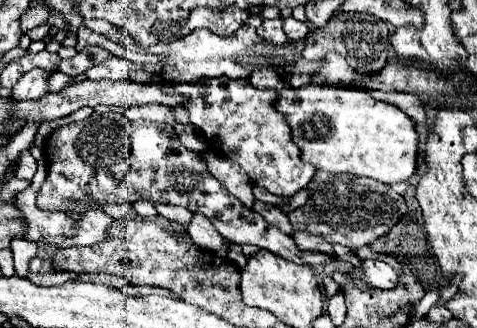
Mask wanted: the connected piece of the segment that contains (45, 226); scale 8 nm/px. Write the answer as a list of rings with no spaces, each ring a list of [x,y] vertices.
[[[38,164],[37,172],[32,179],[31,185],[16,196],[16,203],[22,218],[26,220],[26,238],[30,238],[32,242],[48,242],[56,248],[68,248],[68,246],[90,246],[96,242],[102,242],[106,238],[106,228],[110,226],[112,218],[108,214],[104,214],[102,210],[86,210],[86,214],[82,214],[82,218],[78,222],[70,220],[70,216],[62,214],[62,212],[46,212],[46,210],[38,210],[36,206],[37,194],[42,186],[47,174],[47,165]]]

